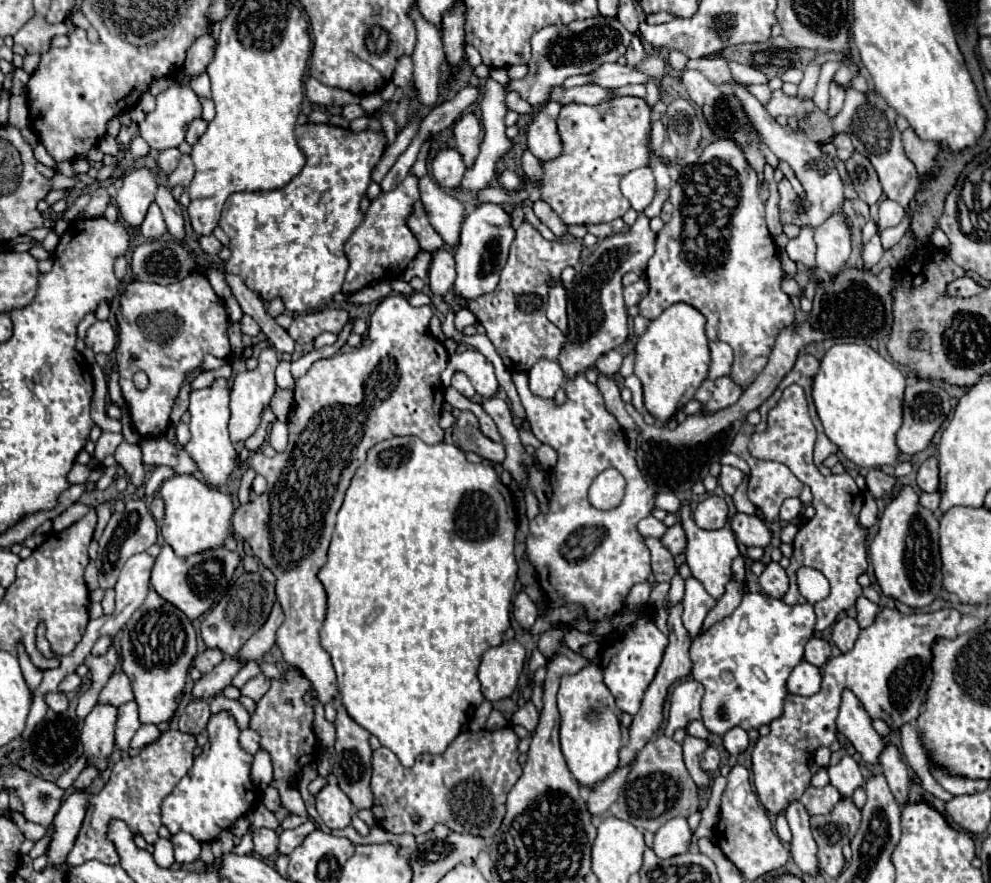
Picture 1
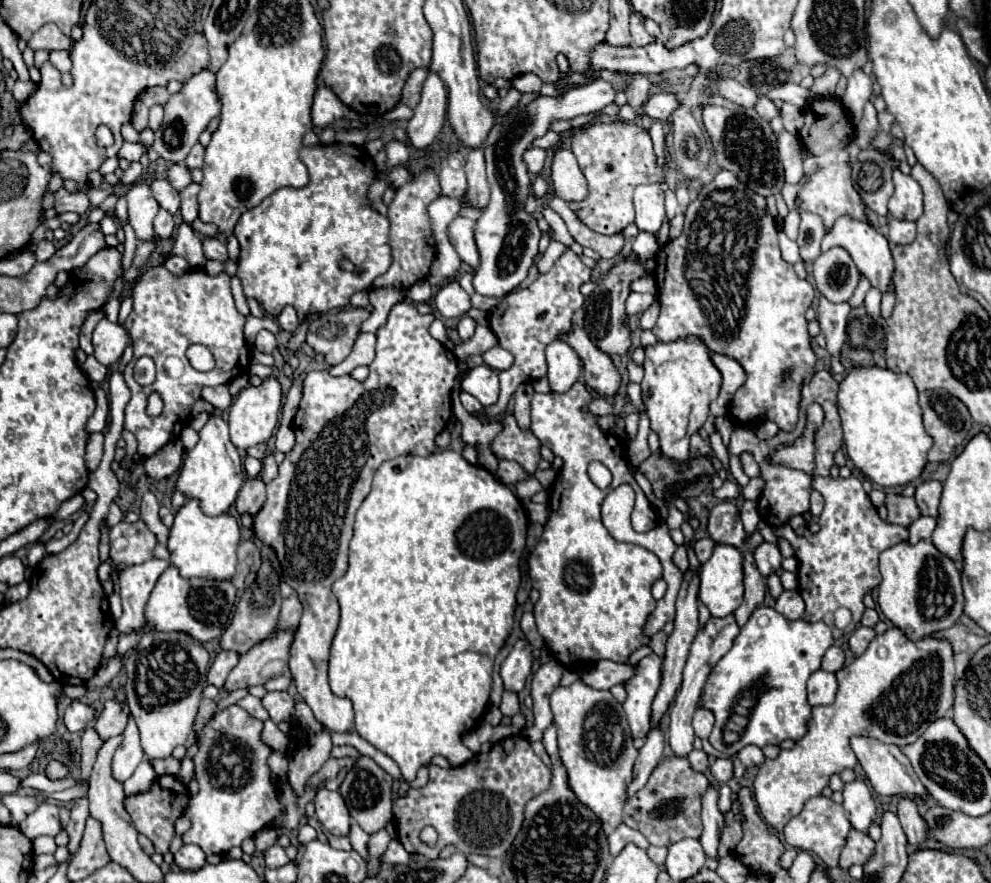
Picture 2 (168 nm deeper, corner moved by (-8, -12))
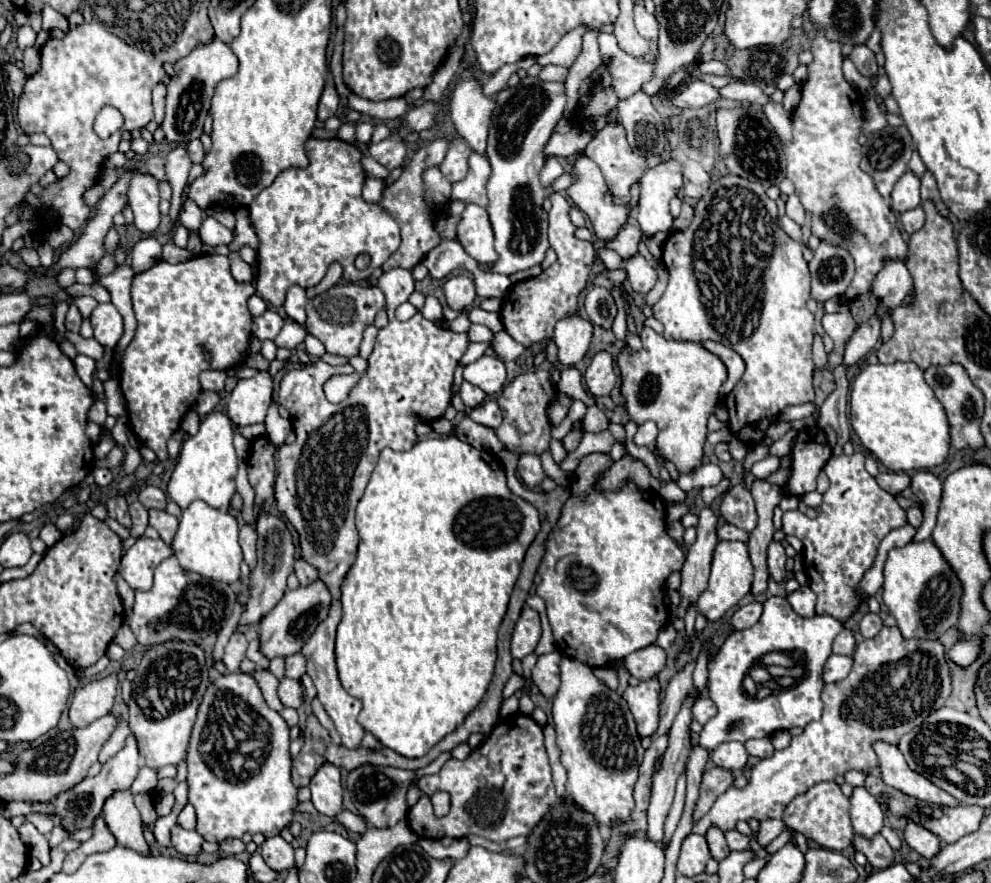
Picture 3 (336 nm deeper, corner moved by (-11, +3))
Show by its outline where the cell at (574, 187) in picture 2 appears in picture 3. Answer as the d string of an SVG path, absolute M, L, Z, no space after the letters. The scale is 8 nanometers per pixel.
M586 155L576 157L572 173L576 175L576 183L574 183L566 193L572 197L572 201L576 203L576 207L580 207L580 209L588 215L596 239L600 239L602 243L612 241L612 239L620 233L622 225L626 223L626 219L628 219L628 215L630 215L630 205L616 205L616 203L614 203L612 191L608 189L600 167L598 167L592 159L588 159Z

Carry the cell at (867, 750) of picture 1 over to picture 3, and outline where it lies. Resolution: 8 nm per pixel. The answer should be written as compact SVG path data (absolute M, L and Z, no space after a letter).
M878 741L878 743L874 743L874 751L878 755L882 781L886 785L890 785L906 795L912 795L916 799L928 801L928 803L936 803L936 805L944 805L944 807L960 805L950 793L942 791L940 787L932 785L926 777L912 771L906 765L906 761L896 745L888 745L888 743Z

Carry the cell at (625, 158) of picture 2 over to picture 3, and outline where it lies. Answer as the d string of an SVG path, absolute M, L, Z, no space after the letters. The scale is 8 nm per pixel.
M618 123L600 129L586 147L586 155L602 169L616 203L628 203L630 185L642 177L646 159L630 149L624 127Z

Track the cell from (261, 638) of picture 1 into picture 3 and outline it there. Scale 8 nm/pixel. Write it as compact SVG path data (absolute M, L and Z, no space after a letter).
M296 559L294 567L296 567L296 577L298 577L300 585L308 585L308 583L312 583L318 577L316 567L308 565L308 561L304 561L304 559Z

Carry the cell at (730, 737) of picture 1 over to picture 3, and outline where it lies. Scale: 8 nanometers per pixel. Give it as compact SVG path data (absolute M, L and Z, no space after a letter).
M768 737L764 739L750 739L744 743L746 751L752 755L752 757L758 757L758 759L764 759L764 757L770 757L774 753L774 747L770 743Z

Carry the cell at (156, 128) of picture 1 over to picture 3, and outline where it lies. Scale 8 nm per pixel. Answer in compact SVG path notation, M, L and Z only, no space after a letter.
M214 37L210 43L198 45L192 49L186 57L178 59L174 63L174 77L168 83L168 95L166 95L166 117L162 121L162 129L166 133L166 139L172 143L188 143L192 139L200 139L204 119L210 111L210 99L214 95L216 85L226 79L234 77L238 71L238 57L232 53L230 45Z

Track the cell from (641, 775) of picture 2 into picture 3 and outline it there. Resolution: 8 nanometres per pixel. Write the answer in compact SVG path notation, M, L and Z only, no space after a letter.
M694 661L686 663L684 669L680 669L668 683L666 687L666 695L664 701L660 703L660 727L658 727L658 735L668 733L676 713L680 711L680 705L684 703L684 697L688 697L688 693L692 691L692 671L694 671Z

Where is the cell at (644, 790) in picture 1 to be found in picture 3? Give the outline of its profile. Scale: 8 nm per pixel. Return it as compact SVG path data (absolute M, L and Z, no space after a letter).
M722 767L708 769L700 783L700 801L694 811L694 821L698 821L704 813L708 813L716 797L722 795L732 783L734 783L734 775L728 769L722 769Z

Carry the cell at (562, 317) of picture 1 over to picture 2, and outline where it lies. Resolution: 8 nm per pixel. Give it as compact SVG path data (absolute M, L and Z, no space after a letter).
M573 322L573 328L569 332L563 332L559 340L565 340L581 358L583 370L585 370L585 384L593 390L597 390L601 396L613 396L621 386L621 374L613 360L597 350L593 342L587 338L585 330Z

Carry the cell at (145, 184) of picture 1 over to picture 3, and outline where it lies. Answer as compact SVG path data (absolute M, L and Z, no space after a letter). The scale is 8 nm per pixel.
M136 171L128 189L128 205L134 211L134 225L142 233L156 231L160 223L158 203L158 181L148 173Z

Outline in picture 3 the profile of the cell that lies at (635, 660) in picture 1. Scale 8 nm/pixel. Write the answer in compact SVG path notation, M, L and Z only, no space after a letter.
M658 679L640 681L636 687L628 687L622 695L636 719L640 737L652 737L658 725L658 705L660 705L660 685Z

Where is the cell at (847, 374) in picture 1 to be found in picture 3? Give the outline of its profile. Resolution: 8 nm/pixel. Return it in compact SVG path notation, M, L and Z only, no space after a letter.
M916 363L868 365L852 385L850 419L862 445L890 471L932 469L950 455L948 417Z

